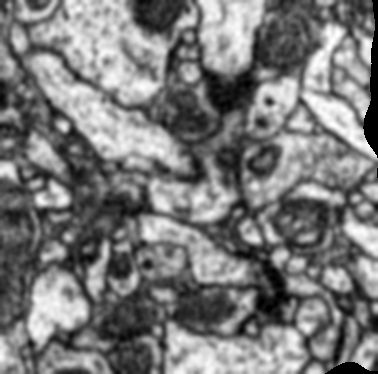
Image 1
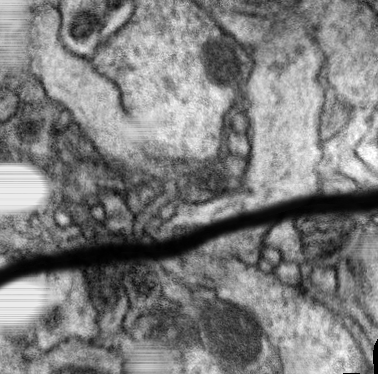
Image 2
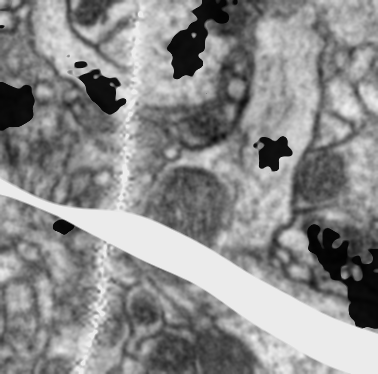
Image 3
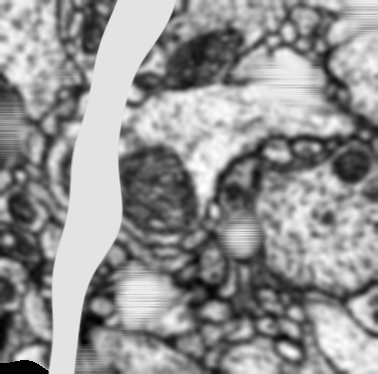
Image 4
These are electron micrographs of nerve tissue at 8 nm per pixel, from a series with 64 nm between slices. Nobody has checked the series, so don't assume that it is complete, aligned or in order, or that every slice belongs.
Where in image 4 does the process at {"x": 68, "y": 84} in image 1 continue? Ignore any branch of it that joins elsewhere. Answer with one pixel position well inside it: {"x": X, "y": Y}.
{"x": 352, "y": 349}

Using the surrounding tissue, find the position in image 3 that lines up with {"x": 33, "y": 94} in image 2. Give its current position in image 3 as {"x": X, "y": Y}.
{"x": 45, "y": 74}

